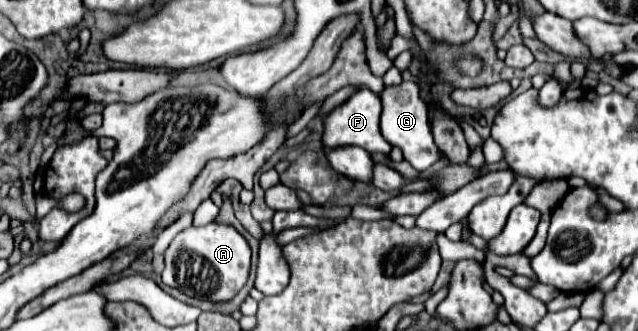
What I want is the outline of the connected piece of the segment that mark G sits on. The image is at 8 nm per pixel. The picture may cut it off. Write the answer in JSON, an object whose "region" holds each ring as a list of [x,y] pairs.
{"region":[[[403,80],[399,86],[385,86],[385,92],[381,94],[383,102],[383,114],[381,114],[381,134],[391,144],[401,148],[403,158],[419,172],[431,168],[435,162],[441,160],[441,150],[435,146],[431,126],[429,126],[429,114],[427,104],[419,96],[419,86],[413,80]]]}

